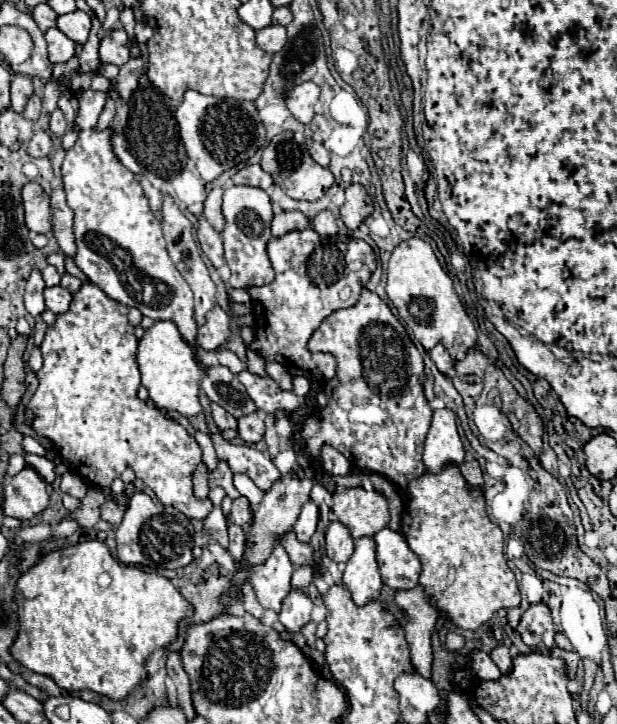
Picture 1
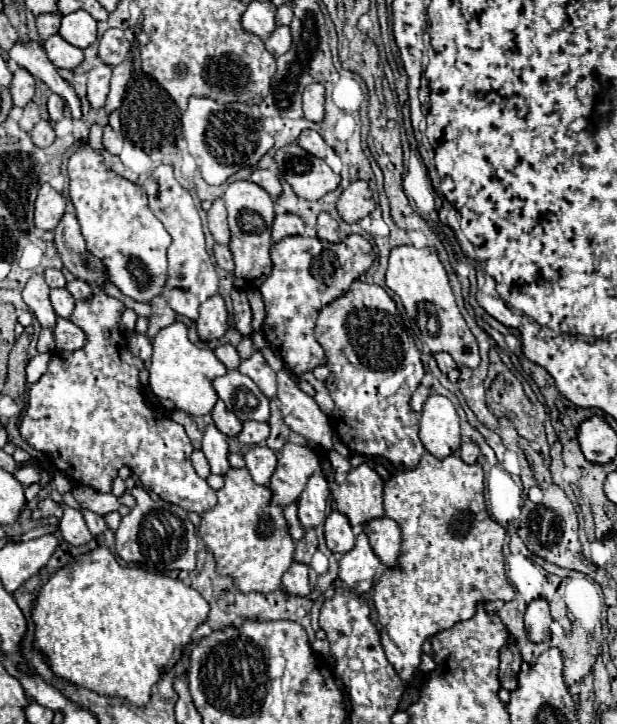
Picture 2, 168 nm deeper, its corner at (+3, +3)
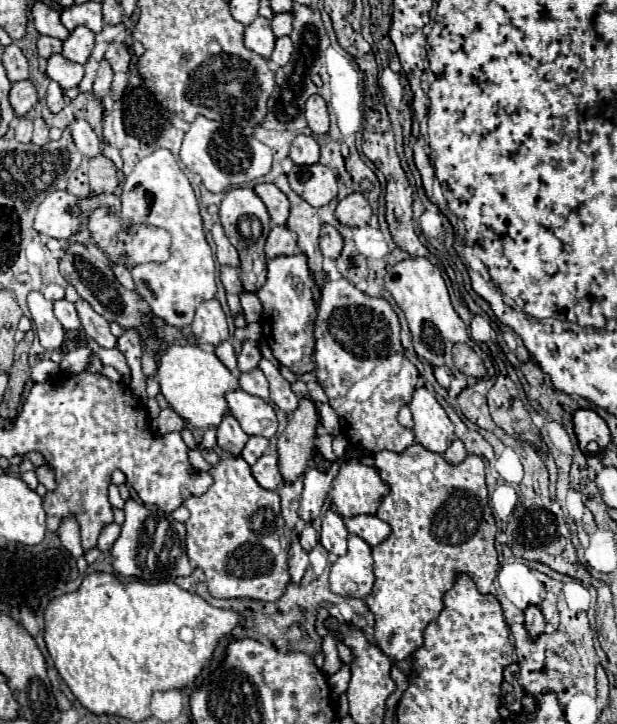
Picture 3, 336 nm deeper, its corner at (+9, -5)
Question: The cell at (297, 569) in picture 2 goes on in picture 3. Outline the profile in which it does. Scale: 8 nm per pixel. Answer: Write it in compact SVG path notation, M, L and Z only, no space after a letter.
M294 537L292 545L290 545L290 551L288 551L288 575L290 575L292 585L300 585L300 579L302 579L306 567L308 567L308 555L300 547L298 537Z

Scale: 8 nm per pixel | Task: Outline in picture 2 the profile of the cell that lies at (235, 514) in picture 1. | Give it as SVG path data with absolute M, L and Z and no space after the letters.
M230 467L224 475L224 487L216 491L216 497L216 507L200 515L196 533L214 555L218 575L232 577L240 593L272 593L280 587L280 579L292 563L296 545L288 533L284 509L272 505L270 487L256 485L246 467Z

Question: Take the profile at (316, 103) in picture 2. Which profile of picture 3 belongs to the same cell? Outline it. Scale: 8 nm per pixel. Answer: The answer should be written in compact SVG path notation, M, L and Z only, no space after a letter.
M312 95L306 101L306 123L312 129L312 133L328 133L328 127L330 127L328 109L320 95Z

